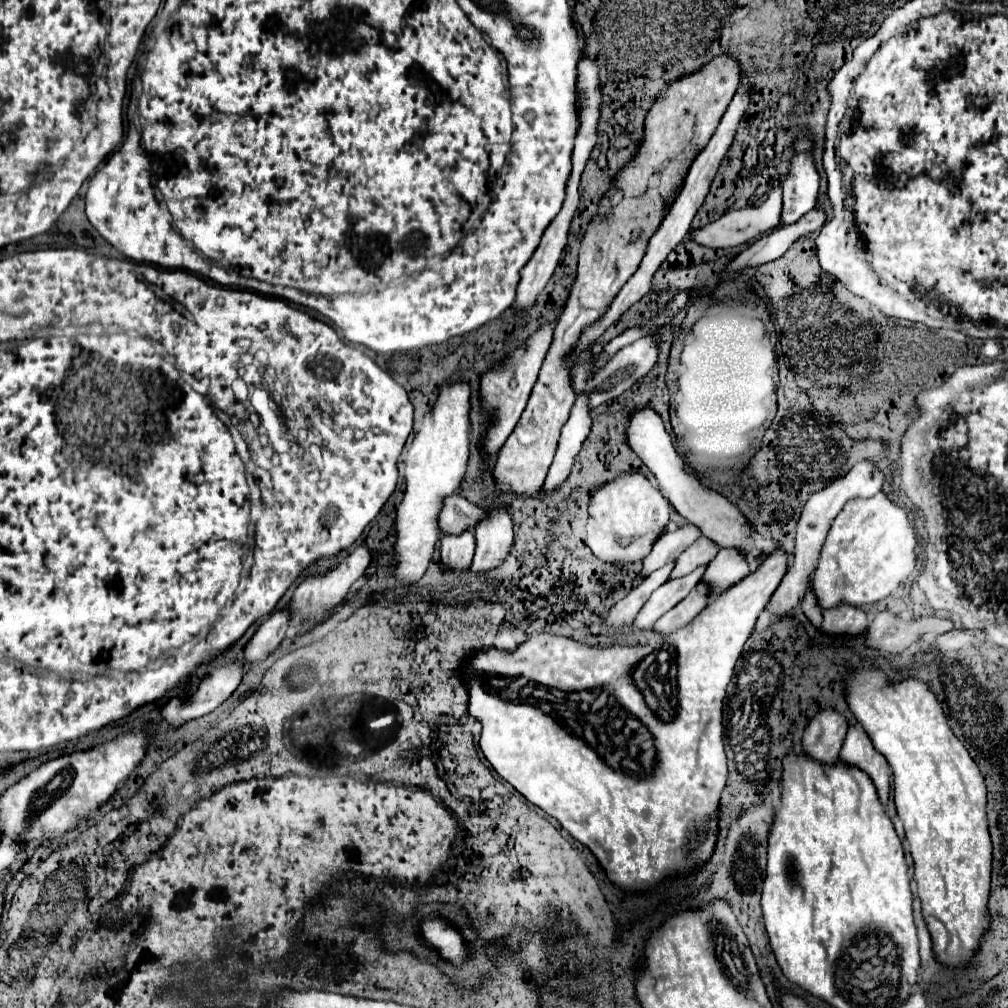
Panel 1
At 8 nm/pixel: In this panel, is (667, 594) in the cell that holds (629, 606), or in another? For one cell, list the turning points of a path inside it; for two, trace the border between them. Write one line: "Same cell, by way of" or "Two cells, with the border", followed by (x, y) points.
Two cells, with the border (634, 623), (634, 617), (637, 617), (642, 605), (645, 605), (645, 602), (657, 588), (660, 588), (670, 579)

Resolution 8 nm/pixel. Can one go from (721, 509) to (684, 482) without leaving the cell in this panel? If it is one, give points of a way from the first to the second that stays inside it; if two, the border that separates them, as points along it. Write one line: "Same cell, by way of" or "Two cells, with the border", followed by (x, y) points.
Same cell, by way of (701, 503)

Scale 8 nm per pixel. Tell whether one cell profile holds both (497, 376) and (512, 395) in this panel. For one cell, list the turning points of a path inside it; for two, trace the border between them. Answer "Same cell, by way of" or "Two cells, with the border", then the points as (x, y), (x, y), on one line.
Same cell, by way of (503, 387)

